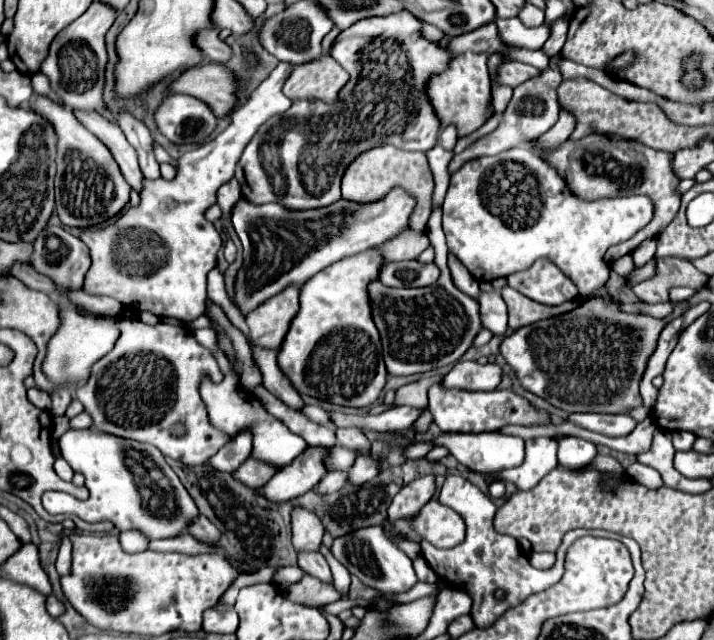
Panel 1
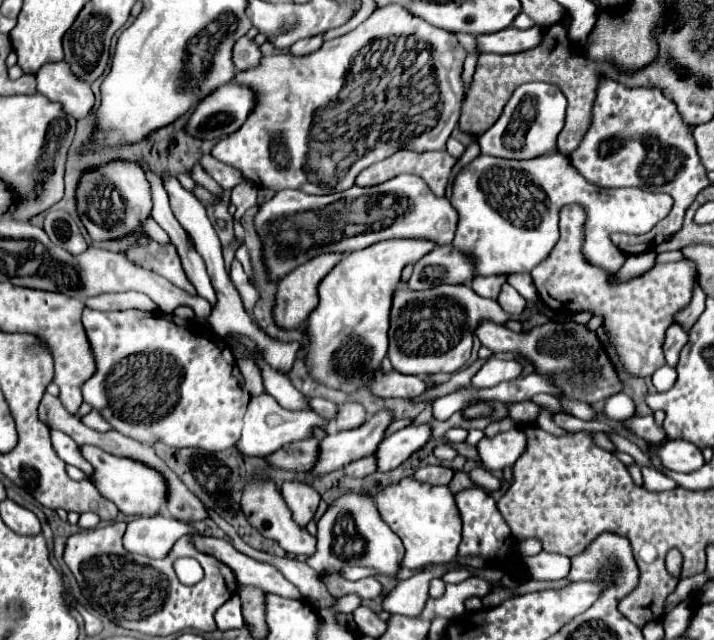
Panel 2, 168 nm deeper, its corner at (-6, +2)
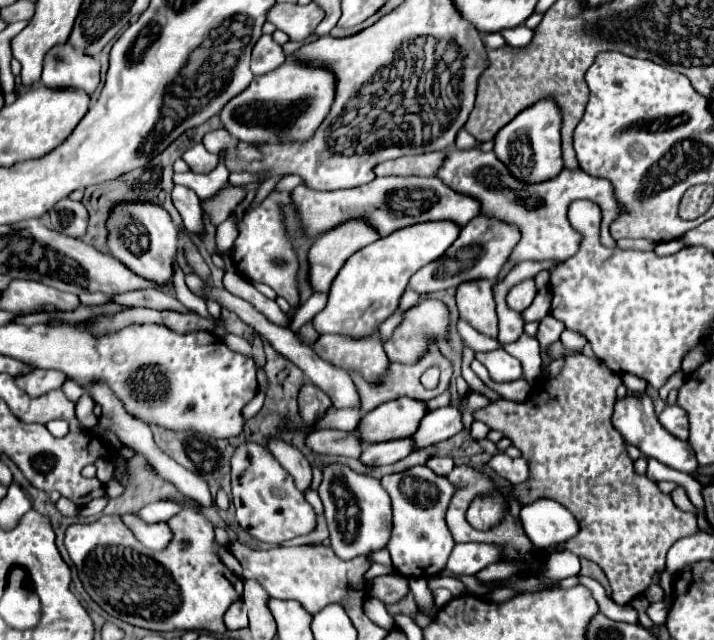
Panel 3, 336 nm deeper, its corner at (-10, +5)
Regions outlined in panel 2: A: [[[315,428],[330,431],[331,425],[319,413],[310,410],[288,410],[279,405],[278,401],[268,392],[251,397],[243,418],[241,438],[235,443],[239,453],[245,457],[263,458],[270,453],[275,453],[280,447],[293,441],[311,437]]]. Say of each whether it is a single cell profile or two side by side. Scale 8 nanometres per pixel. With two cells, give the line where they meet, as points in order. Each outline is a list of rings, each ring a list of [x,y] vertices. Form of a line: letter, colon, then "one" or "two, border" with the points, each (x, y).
A: one

